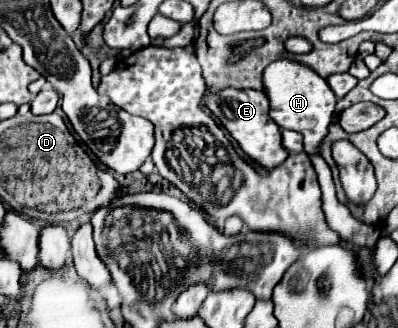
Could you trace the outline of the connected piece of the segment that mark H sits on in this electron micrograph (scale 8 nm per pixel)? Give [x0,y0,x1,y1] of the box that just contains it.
[263,58,337,154]

